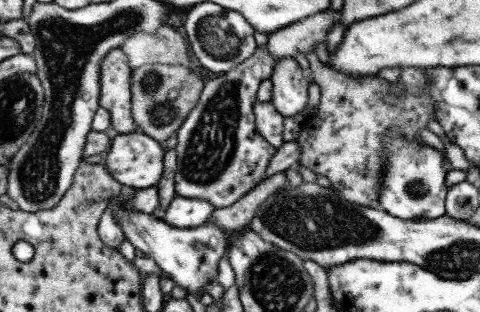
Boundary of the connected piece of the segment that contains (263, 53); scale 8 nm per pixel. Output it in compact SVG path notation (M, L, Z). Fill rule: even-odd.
M262 44L253 56L229 72L222 73L214 80L205 80L200 99L176 133L177 195L208 201L215 209L228 208L265 178L277 148L257 130L254 102L262 80L272 77L280 60L271 54L267 45Z

